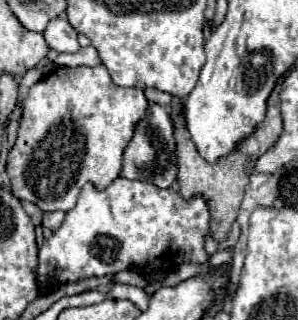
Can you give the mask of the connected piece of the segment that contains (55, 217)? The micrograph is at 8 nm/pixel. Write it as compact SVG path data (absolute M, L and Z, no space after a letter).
M45 212L45 214L43 214L43 226L55 232L55 230L61 226L63 218L65 218L63 212Z

